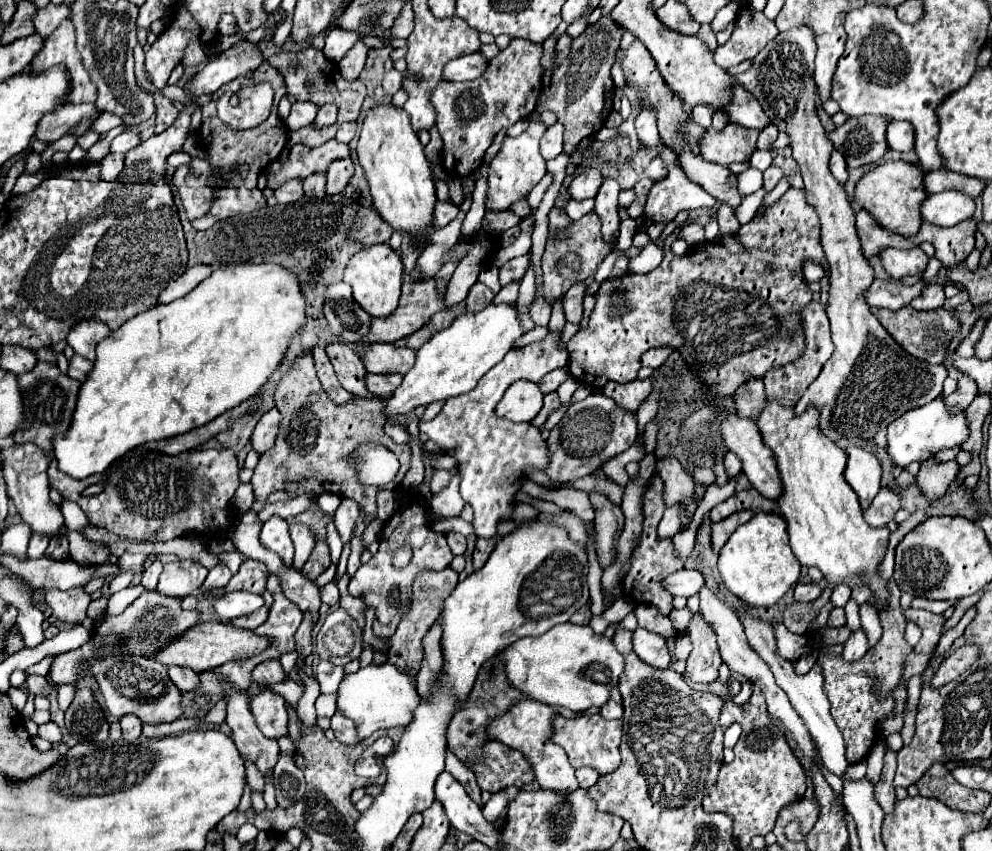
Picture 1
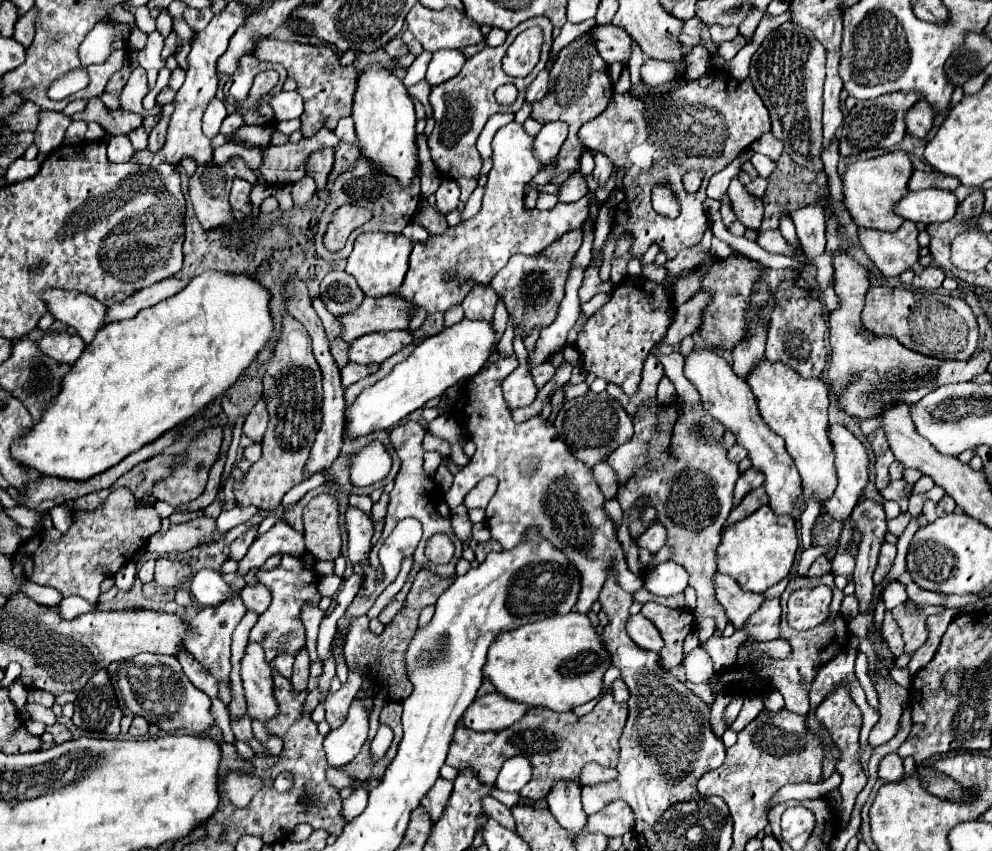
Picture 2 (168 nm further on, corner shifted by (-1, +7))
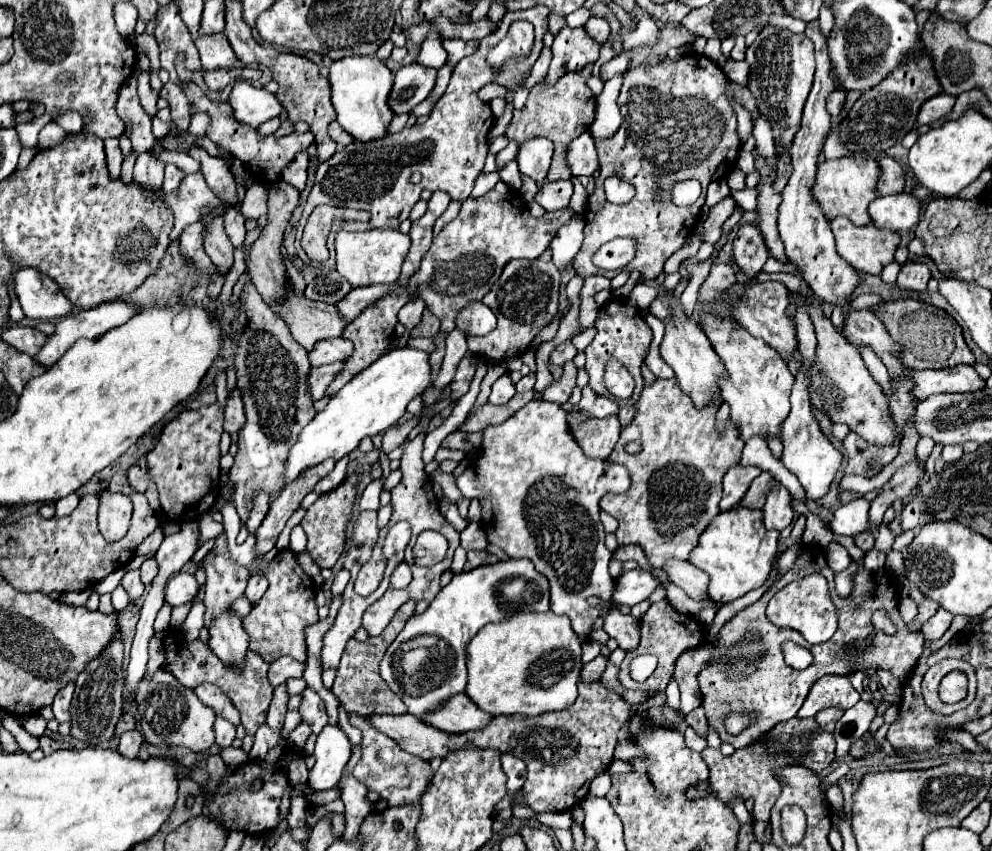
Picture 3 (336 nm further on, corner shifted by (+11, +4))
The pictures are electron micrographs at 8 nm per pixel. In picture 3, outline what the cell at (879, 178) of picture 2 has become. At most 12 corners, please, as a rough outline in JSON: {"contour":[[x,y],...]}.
{"contour":[[864,157],[818,165],[814,199],[832,221],[870,225],[880,165]]}

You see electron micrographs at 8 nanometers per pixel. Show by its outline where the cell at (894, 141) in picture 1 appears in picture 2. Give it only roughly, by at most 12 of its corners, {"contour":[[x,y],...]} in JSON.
{"contour":[[920,100],[906,116],[908,134],[924,138],[936,110]]}

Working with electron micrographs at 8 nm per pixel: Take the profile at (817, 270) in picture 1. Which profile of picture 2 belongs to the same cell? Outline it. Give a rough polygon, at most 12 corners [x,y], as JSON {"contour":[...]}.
{"contour":[[788,215],[779,230],[787,242],[800,245],[794,223]]}

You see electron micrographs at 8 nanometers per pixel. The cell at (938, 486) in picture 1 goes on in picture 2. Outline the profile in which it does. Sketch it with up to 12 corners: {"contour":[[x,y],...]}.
{"contour":[[926,502],[920,526],[936,520],[936,504]]}

